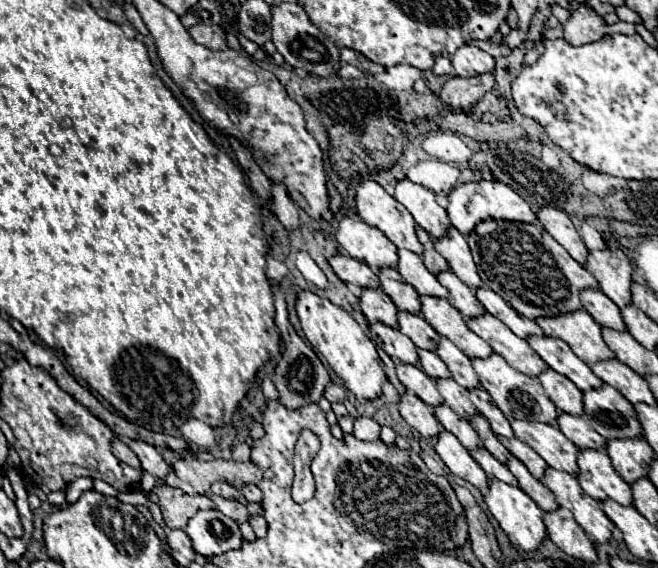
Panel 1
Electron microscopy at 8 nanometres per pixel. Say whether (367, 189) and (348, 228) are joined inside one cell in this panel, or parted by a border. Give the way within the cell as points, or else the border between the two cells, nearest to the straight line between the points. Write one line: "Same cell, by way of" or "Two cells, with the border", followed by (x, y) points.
Two cells, with the border (356, 217), (361, 218), (371, 227), (377, 227), (398, 248)

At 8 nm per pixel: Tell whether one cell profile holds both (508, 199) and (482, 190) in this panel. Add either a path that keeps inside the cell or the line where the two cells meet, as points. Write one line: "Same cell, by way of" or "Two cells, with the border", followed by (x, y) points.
Same cell, by way of (495, 194)

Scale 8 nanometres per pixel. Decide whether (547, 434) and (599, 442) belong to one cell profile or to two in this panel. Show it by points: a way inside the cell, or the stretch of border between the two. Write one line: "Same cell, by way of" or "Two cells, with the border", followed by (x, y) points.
Two cells, with the border (555, 425), (563, 432), (563, 435), (565, 435), (567, 439), (570, 439), (580, 450)

